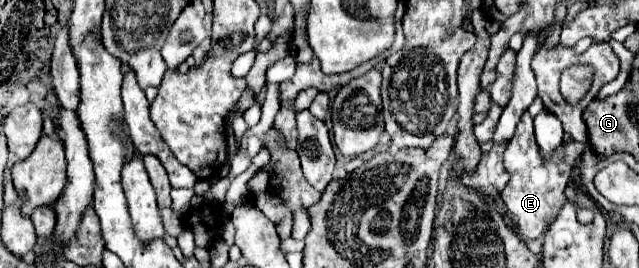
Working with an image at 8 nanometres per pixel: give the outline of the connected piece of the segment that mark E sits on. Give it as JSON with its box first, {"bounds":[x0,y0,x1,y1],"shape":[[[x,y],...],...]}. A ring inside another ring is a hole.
{"bounds":[501,112,585,240],"shape":[[[529,112],[521,116],[515,136],[505,148],[505,168],[509,170],[511,180],[503,188],[501,198],[523,238],[527,240],[539,238],[549,228],[549,224],[557,218],[559,210],[567,202],[565,186],[569,182],[571,168],[575,160],[583,154],[583,148],[585,146],[579,142],[569,142],[567,146],[561,146],[557,150],[557,156],[553,156],[553,160],[541,160],[541,156],[537,154],[537,142],[533,140],[533,118],[529,116]]]}

